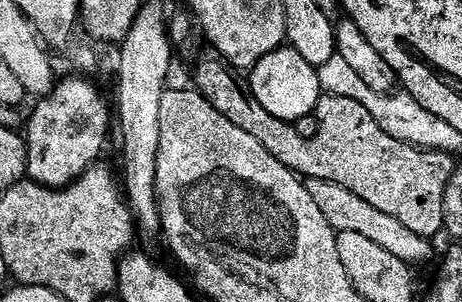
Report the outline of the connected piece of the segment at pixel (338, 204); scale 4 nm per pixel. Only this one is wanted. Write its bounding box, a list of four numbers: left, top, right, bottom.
[305,179,431,265]

